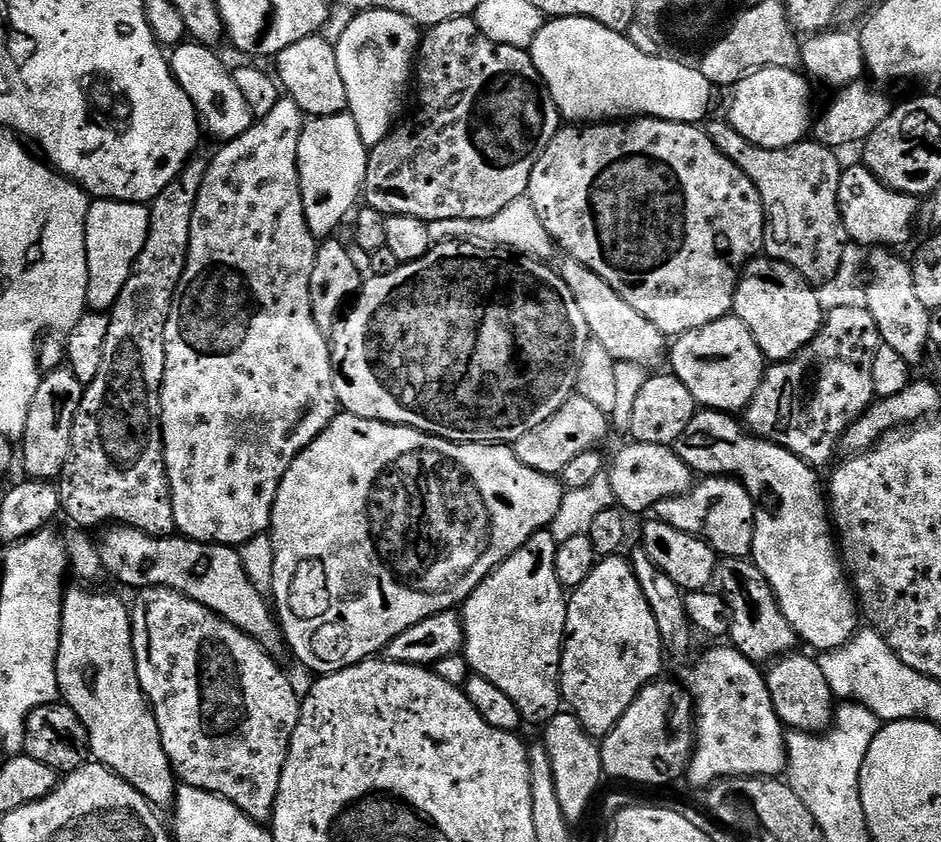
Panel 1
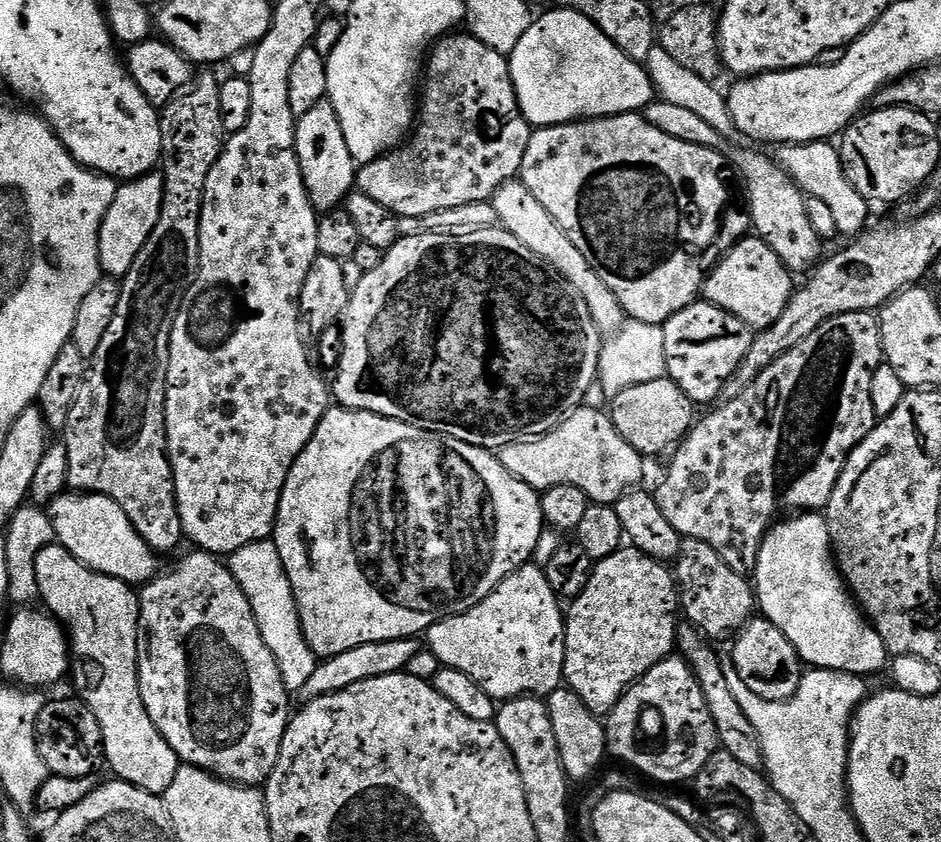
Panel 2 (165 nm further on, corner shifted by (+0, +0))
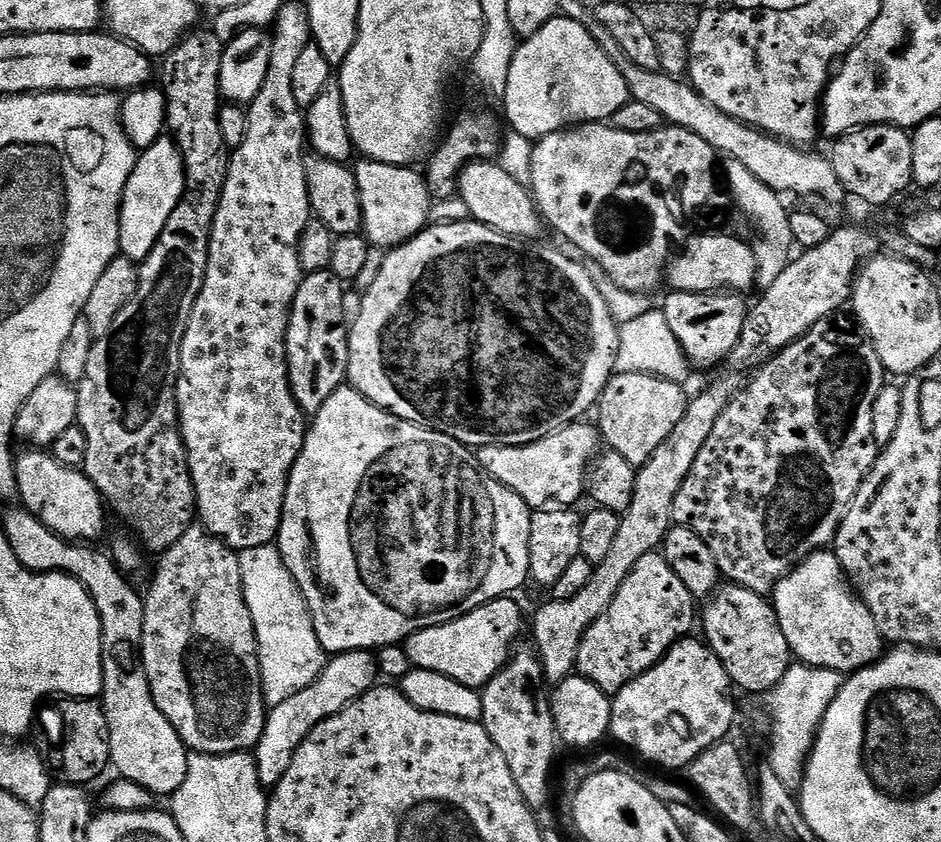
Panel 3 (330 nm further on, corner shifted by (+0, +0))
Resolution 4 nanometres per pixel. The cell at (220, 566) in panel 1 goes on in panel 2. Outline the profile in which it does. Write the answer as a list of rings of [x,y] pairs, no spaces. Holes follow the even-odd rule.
[[[72,490],[52,501],[50,515],[58,543],[90,570],[133,586],[143,586],[156,578],[159,571],[157,553],[138,534],[118,502]]]

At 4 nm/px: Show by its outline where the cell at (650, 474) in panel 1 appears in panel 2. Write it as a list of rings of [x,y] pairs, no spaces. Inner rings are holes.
[[[579,407],[575,412],[560,423],[552,432],[547,432],[544,436],[519,440],[513,444],[507,444],[498,449],[498,455],[502,466],[514,474],[526,486],[535,488],[537,492],[543,494],[551,490],[552,487],[577,487],[584,491],[593,504],[611,504],[624,497],[624,493],[635,489],[636,484],[644,476],[645,457],[640,455],[622,434],[614,426],[611,415],[607,411]]]

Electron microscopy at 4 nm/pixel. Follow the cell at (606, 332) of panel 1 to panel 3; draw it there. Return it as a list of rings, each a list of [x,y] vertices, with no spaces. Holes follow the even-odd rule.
[[[474,160],[460,172],[458,195],[466,206],[470,206],[470,217],[477,224],[485,224],[517,240],[535,241],[546,224],[540,215],[531,191],[518,178],[510,178],[499,162]]]

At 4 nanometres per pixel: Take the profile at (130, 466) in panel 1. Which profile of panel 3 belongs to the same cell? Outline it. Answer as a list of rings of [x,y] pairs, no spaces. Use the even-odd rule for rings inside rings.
[[[193,30],[189,32],[167,57],[167,60],[169,59],[168,68],[172,73],[168,76],[168,88],[166,87],[166,99],[168,101],[166,128],[170,133],[171,139],[175,140],[176,145],[180,147],[180,153],[184,159],[184,193],[178,202],[178,206],[174,206],[174,214],[170,214],[170,222],[166,222],[166,230],[162,230],[154,250],[150,250],[148,257],[140,264],[140,281],[134,298],[128,303],[126,310],[122,310],[122,314],[118,314],[118,318],[114,318],[114,326],[110,326],[110,334],[106,334],[106,338],[93,343],[90,350],[90,362],[86,362],[86,374],[84,379],[79,381],[78,384],[79,402],[76,418],[80,428],[86,430],[86,442],[88,443],[86,462],[82,471],[85,476],[90,478],[90,482],[94,482],[94,486],[100,492],[100,495],[104,497],[107,507],[111,511],[113,508],[136,531],[134,533],[135,539],[145,549],[148,547],[150,551],[156,552],[155,554],[162,554],[166,550],[170,550],[170,546],[174,546],[174,542],[178,542],[178,538],[182,538],[182,534],[186,534],[186,530],[190,530],[192,525],[197,523],[198,520],[196,491],[194,490],[194,482],[188,465],[188,451],[184,445],[184,438],[180,433],[180,411],[176,401],[176,387],[180,377],[182,338],[186,334],[186,326],[190,322],[190,314],[194,310],[194,302],[198,298],[206,278],[208,239],[212,233],[212,223],[214,222],[214,214],[218,210],[218,202],[222,198],[222,186],[226,186],[228,161],[230,159],[230,149],[226,138],[222,138],[222,126],[220,125],[220,109],[222,107],[220,71],[222,70],[222,54],[224,53],[225,41],[223,39],[219,40],[212,32],[200,31]]]

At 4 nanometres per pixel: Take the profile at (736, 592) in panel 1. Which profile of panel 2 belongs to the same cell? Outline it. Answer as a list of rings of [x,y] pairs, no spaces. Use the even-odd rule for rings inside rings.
[[[681,539],[674,575],[678,581],[680,603],[687,623],[703,633],[709,641],[716,642],[719,636],[735,637],[757,611],[756,594],[749,577],[730,570],[730,566],[722,562],[718,550],[710,550],[706,542]]]

